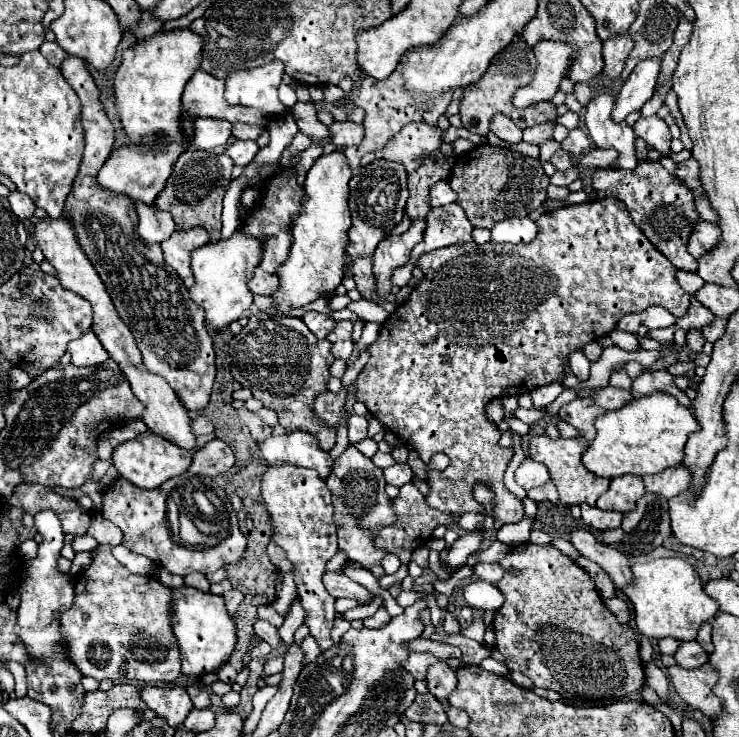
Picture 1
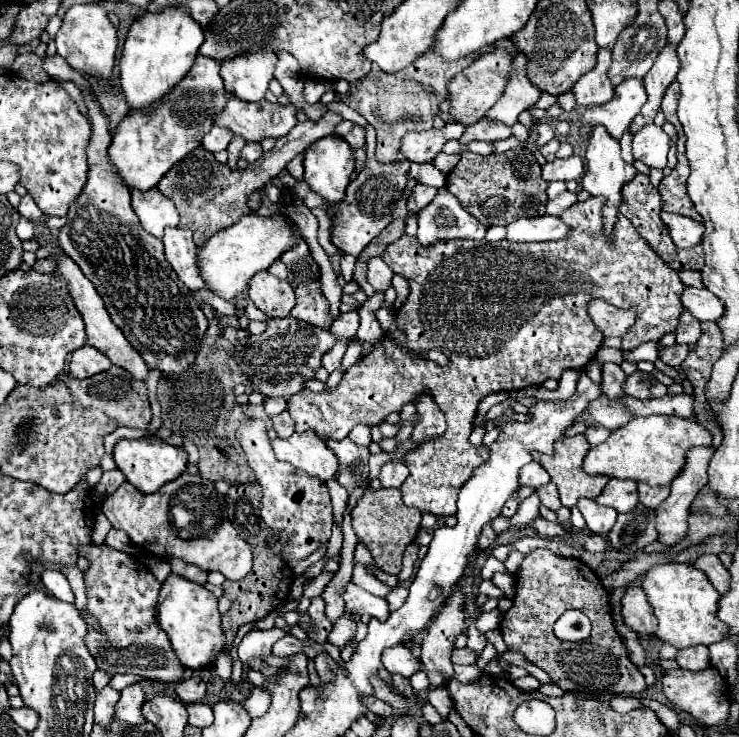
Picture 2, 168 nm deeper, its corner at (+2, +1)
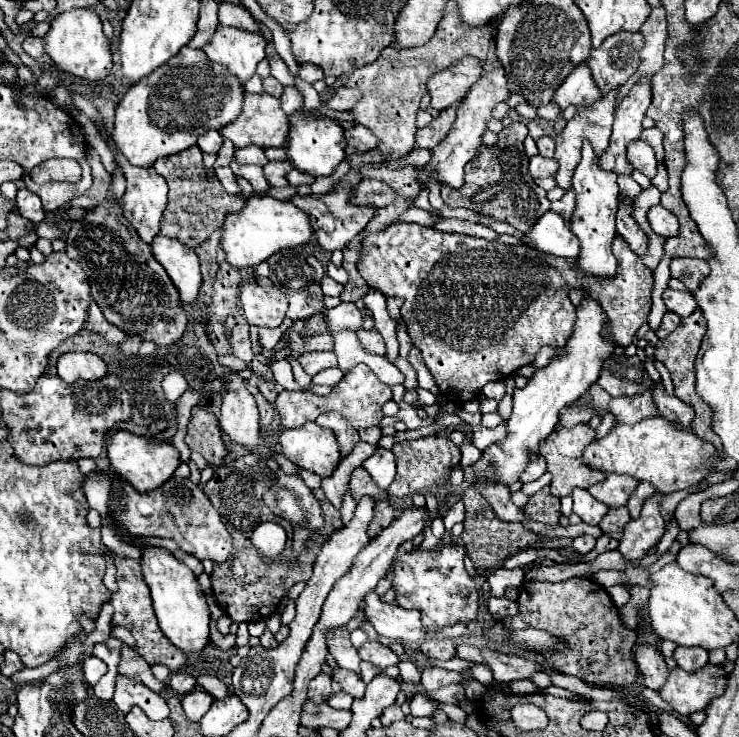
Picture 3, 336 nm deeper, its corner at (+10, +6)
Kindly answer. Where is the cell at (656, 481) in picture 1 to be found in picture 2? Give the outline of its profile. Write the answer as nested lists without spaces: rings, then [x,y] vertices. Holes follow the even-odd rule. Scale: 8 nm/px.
[[[638,482],[638,492],[640,492],[640,504],[648,508],[656,508],[660,502],[664,502],[670,494],[670,486],[648,486],[646,482]]]

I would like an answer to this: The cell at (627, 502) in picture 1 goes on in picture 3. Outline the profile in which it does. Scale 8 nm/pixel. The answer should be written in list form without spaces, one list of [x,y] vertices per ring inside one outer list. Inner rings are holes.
[[[608,475],[602,483],[592,485],[588,491],[592,493],[592,497],[596,497],[598,501],[606,503],[608,507],[616,509],[626,505],[628,497],[634,493],[634,489],[638,487],[638,479],[630,477],[630,475]]]

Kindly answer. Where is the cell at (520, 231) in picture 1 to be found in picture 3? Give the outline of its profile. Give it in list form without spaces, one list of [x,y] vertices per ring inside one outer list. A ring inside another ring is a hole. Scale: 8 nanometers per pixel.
[[[548,211],[534,225],[534,229],[526,233],[526,239],[530,239],[540,251],[552,253],[556,257],[566,257],[566,259],[580,257],[580,241],[574,237],[570,225],[554,211]]]

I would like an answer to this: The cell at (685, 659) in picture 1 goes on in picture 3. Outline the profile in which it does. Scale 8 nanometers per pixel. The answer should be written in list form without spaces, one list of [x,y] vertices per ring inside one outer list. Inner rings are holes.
[[[676,647],[672,655],[680,669],[694,673],[696,669],[702,669],[708,663],[708,651],[702,647]]]

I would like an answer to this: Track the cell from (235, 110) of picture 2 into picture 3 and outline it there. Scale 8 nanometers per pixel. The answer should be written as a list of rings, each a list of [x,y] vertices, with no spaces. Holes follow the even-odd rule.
[[[246,93],[242,115],[236,121],[232,121],[230,125],[222,127],[220,135],[230,139],[236,149],[246,147],[250,143],[258,145],[262,149],[284,147],[286,145],[286,137],[288,137],[288,117],[286,117],[286,113],[280,107],[280,99],[276,99],[276,97],[268,95],[268,93],[258,93],[258,95]]]

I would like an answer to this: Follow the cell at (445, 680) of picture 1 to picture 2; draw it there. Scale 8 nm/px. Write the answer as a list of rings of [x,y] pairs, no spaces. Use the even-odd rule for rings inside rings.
[[[454,592],[440,608],[436,618],[430,622],[422,640],[422,664],[430,678],[430,686],[446,686],[454,676],[450,652],[454,648],[454,638],[466,628],[464,624],[464,594]]]

